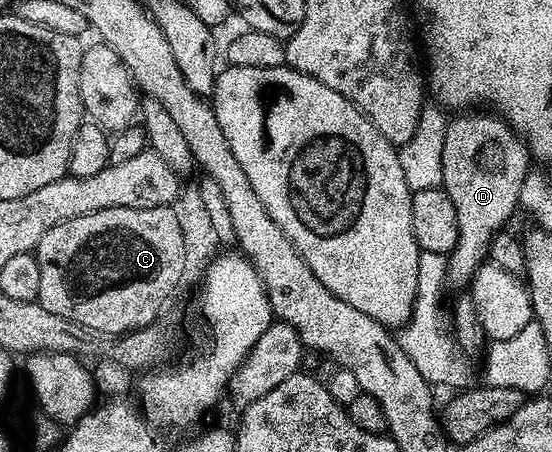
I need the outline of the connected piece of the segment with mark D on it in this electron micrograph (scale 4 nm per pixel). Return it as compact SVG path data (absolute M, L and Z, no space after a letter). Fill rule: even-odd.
M482 110L455 116L444 134L440 184L452 198L458 219L458 241L448 254L448 276L465 285L487 259L490 239L509 225L510 215L519 207L520 186L524 186L526 173L531 171L532 157L526 141L501 116Z

